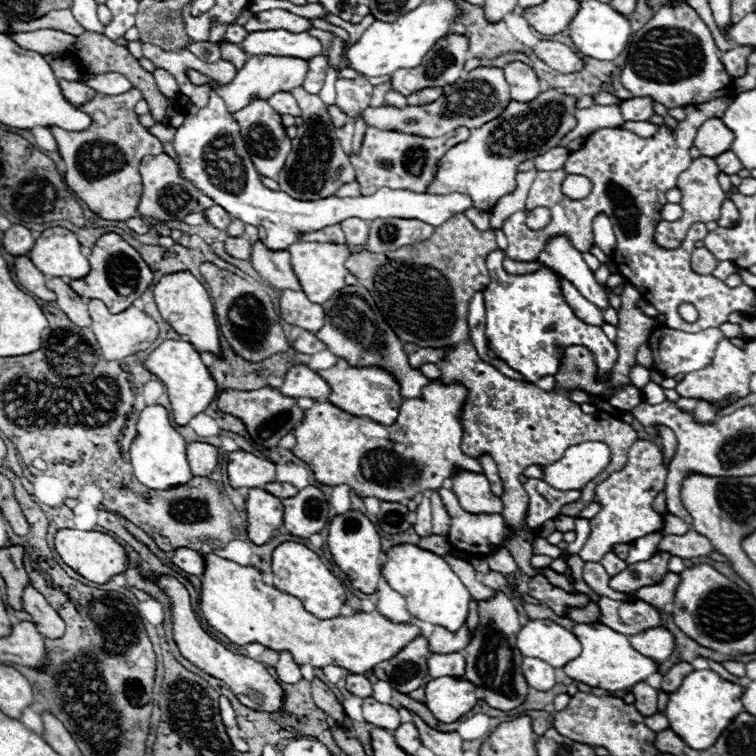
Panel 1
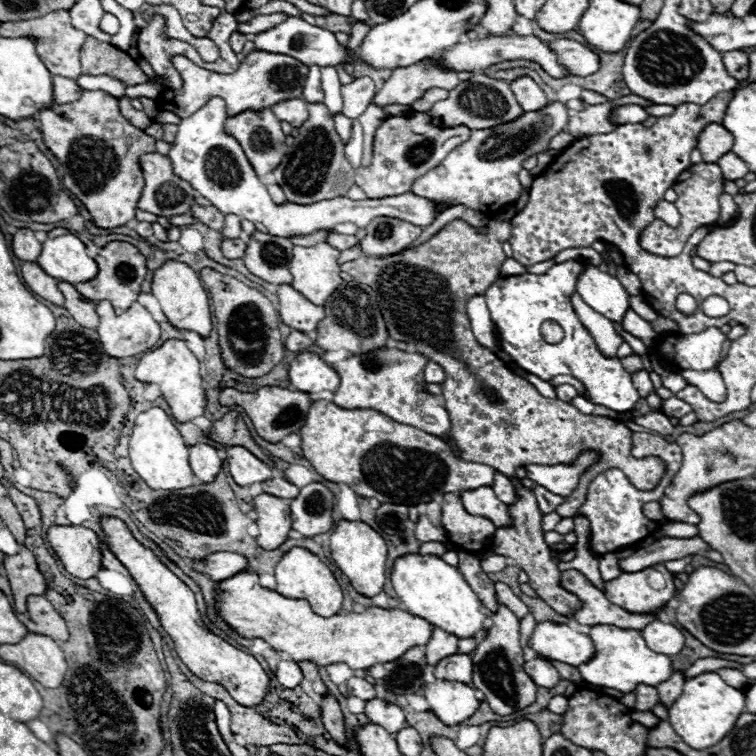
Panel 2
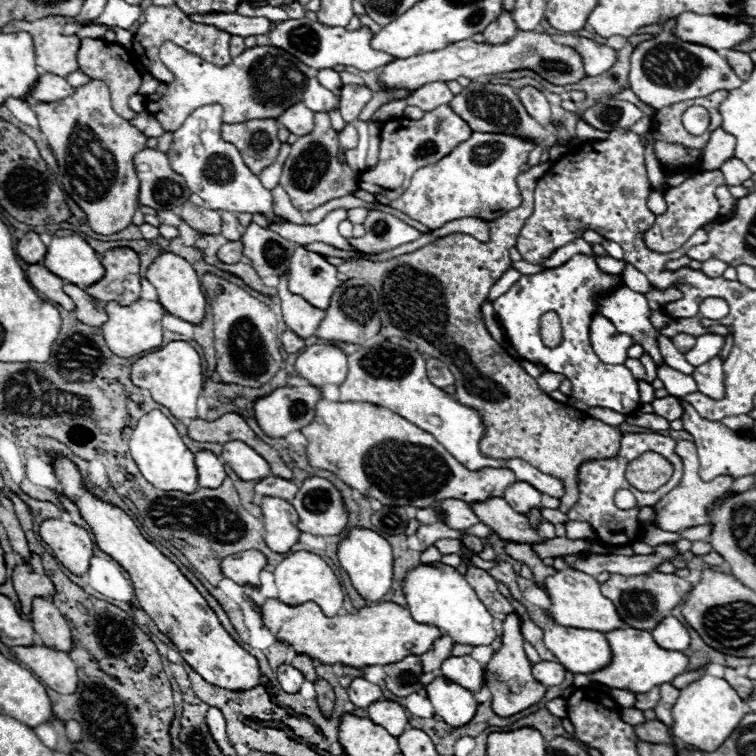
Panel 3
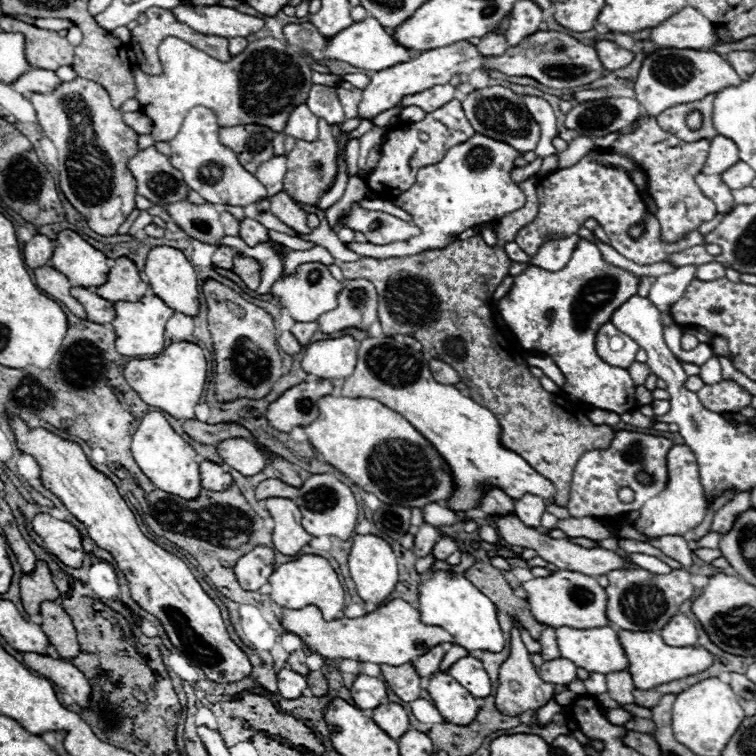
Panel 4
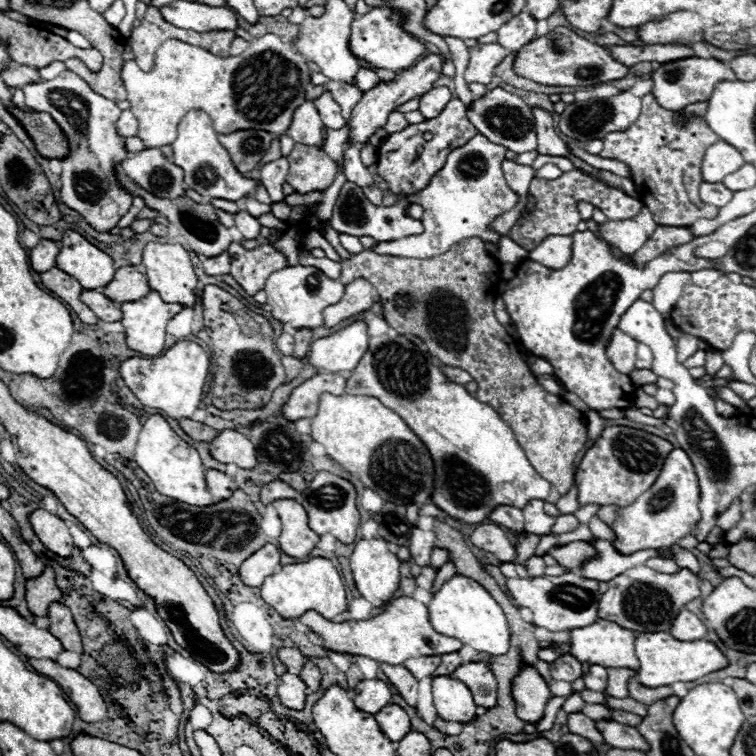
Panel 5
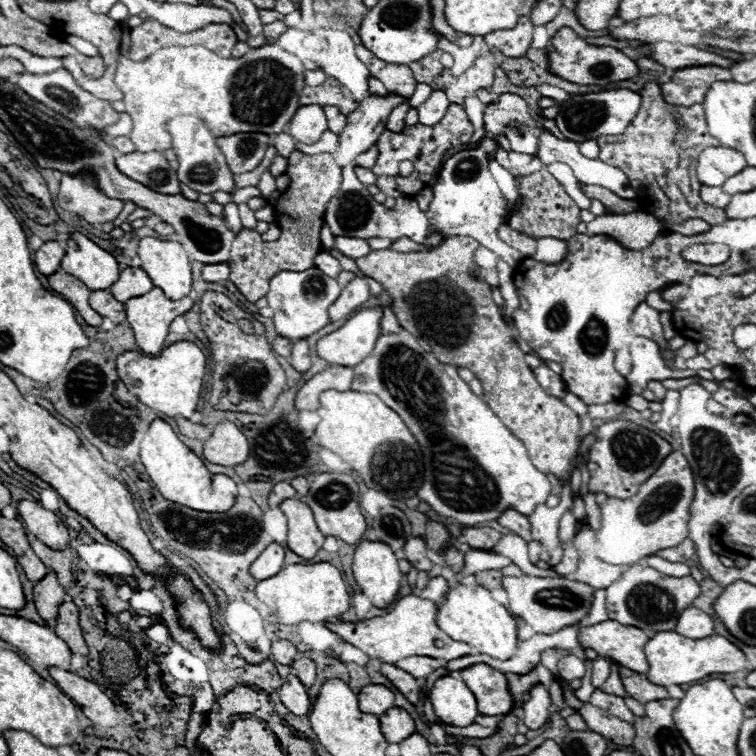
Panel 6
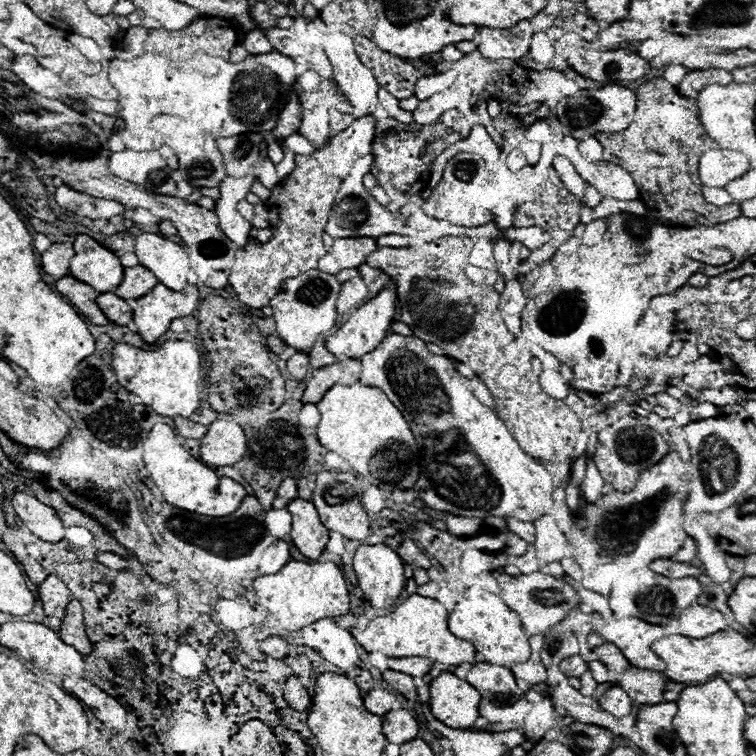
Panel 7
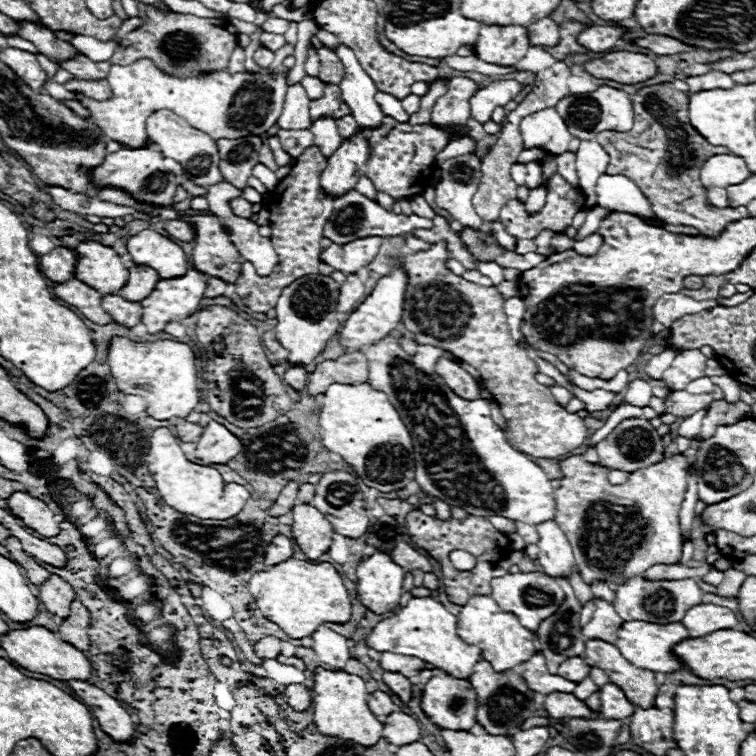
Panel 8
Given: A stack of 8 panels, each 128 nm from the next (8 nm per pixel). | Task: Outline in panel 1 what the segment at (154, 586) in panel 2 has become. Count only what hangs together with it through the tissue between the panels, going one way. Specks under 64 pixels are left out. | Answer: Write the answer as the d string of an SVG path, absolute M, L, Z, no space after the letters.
M156 578L158 586L170 596L172 600L172 620L174 620L174 640L178 644L180 654L190 660L194 666L202 668L210 676L224 680L232 692L238 696L238 700L252 708L252 710L262 710L262 712L278 712L284 706L284 690L282 686L270 676L270 672L256 660L246 658L242 654L232 654L228 648L224 648L220 642L210 638L204 628L200 626L192 606L190 606L190 594L188 590L176 580L176 578Z

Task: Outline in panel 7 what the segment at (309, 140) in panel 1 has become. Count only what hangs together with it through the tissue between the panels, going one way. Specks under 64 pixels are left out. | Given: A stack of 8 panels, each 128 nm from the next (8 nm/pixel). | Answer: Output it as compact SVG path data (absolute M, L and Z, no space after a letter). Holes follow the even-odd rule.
M326 146L318 148L312 156L296 154L296 166L288 180L284 178L278 186L274 186L270 200L266 202L270 210L270 228L274 232L272 240L260 244L256 252L248 252L244 248L236 250L234 264L230 268L230 286L242 302L250 306L266 306L278 292L280 280L316 268L318 260L326 254L322 234L340 184L342 180L334 174L330 150ZM256 258L266 258L268 264L262 268L252 268L256 266Z

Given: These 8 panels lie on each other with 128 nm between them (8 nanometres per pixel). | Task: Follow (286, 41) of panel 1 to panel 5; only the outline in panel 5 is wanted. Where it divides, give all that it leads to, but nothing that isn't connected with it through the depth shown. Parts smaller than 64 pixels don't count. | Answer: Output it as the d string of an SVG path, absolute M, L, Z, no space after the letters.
M372 8L368 14L354 18L352 30L350 30L350 52L374 68L386 68L386 70L404 70L412 66L422 54L424 46L402 30L400 16L388 8Z

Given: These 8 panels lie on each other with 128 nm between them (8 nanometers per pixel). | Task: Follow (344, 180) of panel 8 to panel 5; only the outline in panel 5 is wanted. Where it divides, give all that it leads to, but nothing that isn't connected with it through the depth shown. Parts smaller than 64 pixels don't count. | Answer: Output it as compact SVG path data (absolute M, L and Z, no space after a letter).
M428 54L422 60L418 60L412 68L400 70L396 74L396 80L392 80L392 82L378 82L376 88L364 92L362 98L360 98L360 102L352 110L352 118L348 120L350 138L354 140L354 144L364 144L368 140L368 136L372 136L378 128L382 128L386 124L390 112L396 110L396 106L400 106L400 104L404 104L404 102L408 102L408 100L412 100L416 96L422 96L424 92L432 90L434 82L442 74L442 66L444 66L444 56L440 56L440 54Z

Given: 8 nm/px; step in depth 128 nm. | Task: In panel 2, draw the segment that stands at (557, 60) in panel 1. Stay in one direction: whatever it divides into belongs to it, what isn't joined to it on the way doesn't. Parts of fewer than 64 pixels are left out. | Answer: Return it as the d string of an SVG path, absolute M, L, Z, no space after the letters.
M562 38L562 40L550 42L548 46L552 46L560 64L564 64L564 68L568 68L568 72L572 72L574 76L590 76L600 66L598 54L586 44Z

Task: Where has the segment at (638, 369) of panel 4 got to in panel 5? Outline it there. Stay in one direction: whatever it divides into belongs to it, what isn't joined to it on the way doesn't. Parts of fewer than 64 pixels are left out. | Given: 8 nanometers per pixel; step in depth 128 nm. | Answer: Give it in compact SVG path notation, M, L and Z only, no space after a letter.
M632 370L630 372L630 380L634 380L634 384L648 384L648 382L656 382L656 374L652 370Z

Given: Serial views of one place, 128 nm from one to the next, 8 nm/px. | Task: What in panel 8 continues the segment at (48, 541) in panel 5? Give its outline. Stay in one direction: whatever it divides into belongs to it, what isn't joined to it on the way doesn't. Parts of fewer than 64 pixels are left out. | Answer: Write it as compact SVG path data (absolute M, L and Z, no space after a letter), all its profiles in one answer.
M14 492L8 498L8 510L14 516L20 516L20 520L28 528L36 530L44 538L52 538L60 534L60 522L56 514L48 508L48 504L30 496L28 492Z

